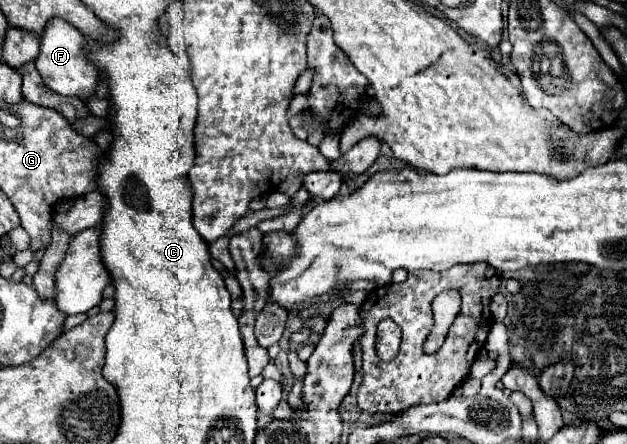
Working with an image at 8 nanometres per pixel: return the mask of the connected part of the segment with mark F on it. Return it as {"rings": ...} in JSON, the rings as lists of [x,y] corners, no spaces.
{"rings":[[[53,17],[47,21],[41,33],[41,45],[39,45],[39,55],[35,57],[35,67],[43,79],[43,83],[51,89],[57,91],[59,95],[69,95],[69,97],[81,97],[87,99],[93,95],[93,89],[97,85],[99,73],[95,67],[91,67],[83,55],[83,47],[87,39],[67,21]]]}

